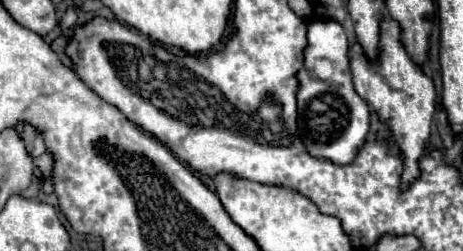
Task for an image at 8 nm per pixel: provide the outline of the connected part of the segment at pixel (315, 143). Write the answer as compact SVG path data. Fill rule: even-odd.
M335 19L307 23L307 47L303 49L303 65L295 77L299 81L297 127L307 153L313 157L329 159L337 165L349 165L365 143L369 131L369 107L353 89L353 77L349 69L349 37L343 23ZM319 65L327 67L329 71L319 71ZM311 99L321 99L327 109L323 113L313 111L309 107Z

